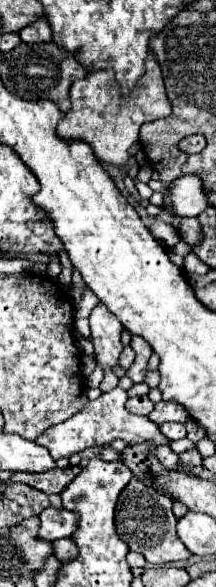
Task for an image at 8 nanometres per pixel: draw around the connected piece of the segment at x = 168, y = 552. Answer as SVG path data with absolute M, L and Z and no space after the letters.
M132 478L118 496L116 504L116 532L128 544L130 550L144 554L152 564L164 564L174 560L188 560L192 554L180 542L176 534L178 518L172 512L172 500L154 488L144 486L138 478Z

